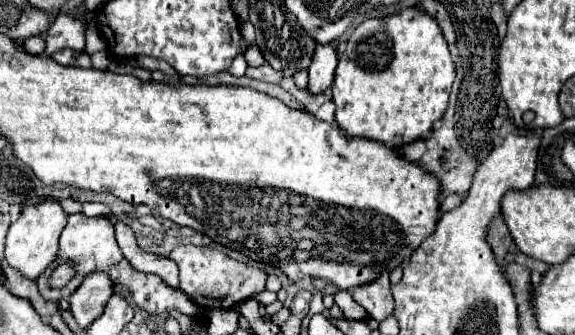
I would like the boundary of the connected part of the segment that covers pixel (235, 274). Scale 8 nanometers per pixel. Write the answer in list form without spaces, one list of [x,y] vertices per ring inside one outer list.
[[[194,244],[180,245],[168,253],[168,258],[178,265],[180,289],[188,297],[192,297],[194,303],[202,305],[202,309],[230,309],[242,303],[244,299],[252,297],[254,293],[264,291],[266,271],[248,267],[210,247],[198,247]]]

